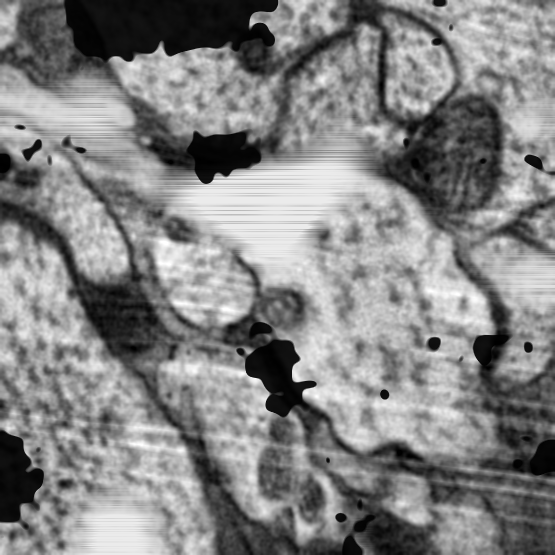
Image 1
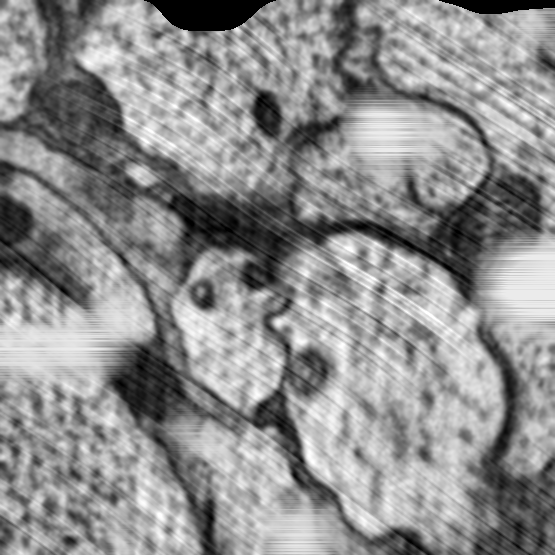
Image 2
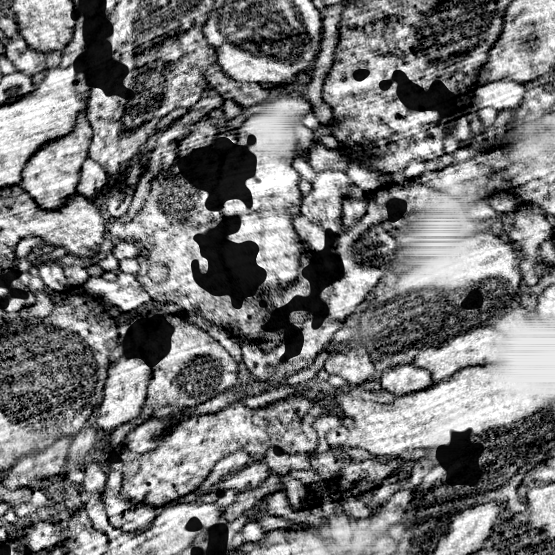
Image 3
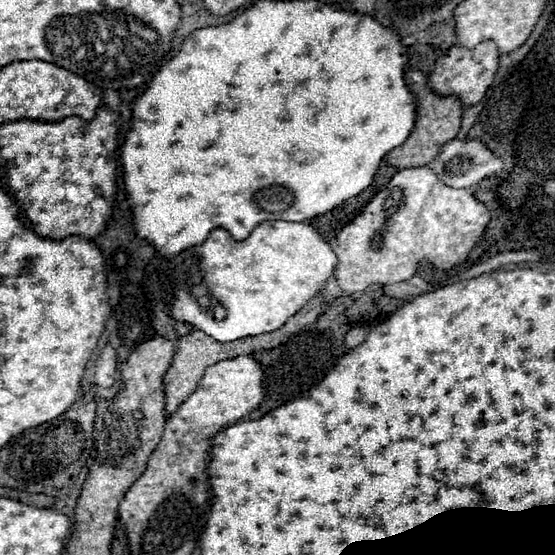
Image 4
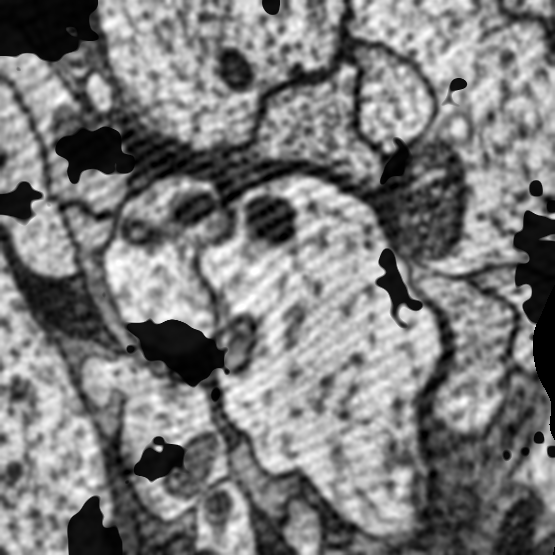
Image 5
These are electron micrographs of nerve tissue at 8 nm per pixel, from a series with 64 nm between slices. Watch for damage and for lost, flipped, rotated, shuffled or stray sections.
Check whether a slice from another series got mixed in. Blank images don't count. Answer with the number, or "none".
3

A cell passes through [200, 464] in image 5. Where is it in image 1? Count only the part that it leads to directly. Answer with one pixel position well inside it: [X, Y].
[255, 444]

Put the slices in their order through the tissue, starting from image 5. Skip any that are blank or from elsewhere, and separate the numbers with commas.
5, 1, 2, 4

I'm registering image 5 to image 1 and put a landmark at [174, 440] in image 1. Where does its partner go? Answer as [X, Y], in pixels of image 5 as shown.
[83, 428]

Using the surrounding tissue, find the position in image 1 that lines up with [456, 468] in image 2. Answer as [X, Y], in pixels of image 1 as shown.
[444, 385]

